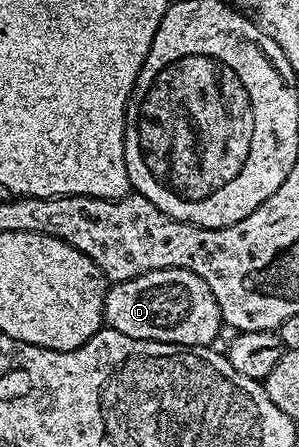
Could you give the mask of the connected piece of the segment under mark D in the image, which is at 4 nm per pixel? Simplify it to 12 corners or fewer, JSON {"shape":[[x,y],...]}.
{"shape":[[147,272],[105,291],[123,336],[212,347],[219,304],[195,272]]}

